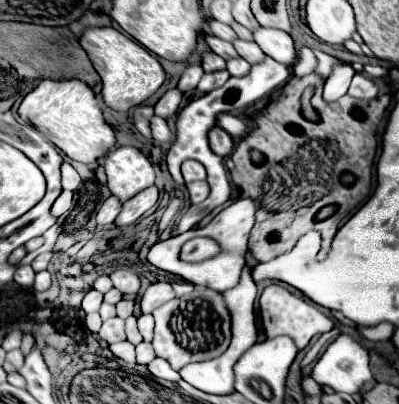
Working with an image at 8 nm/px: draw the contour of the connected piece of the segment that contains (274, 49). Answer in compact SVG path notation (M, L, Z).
M259 27L257 31L253 31L253 37L255 37L255 43L261 47L261 51L291 67L297 59L297 53L295 53L295 47L293 47L293 39L289 33L285 31L279 31L279 29L265 29L265 27Z

